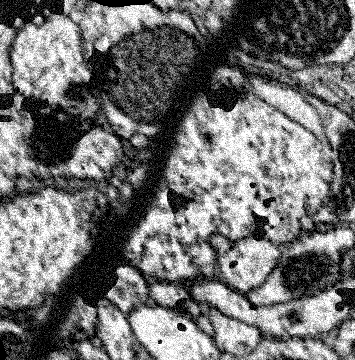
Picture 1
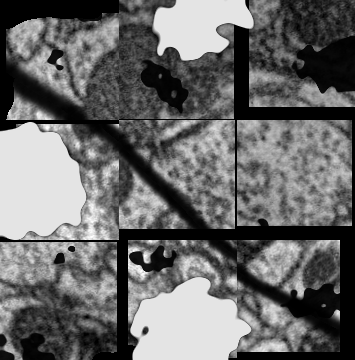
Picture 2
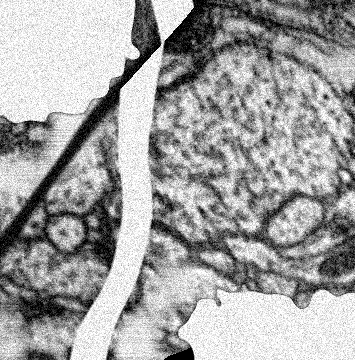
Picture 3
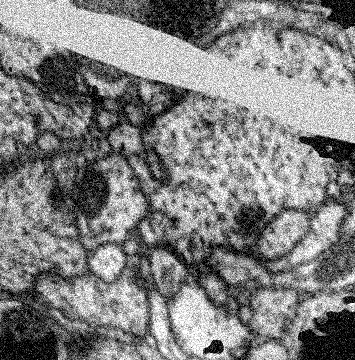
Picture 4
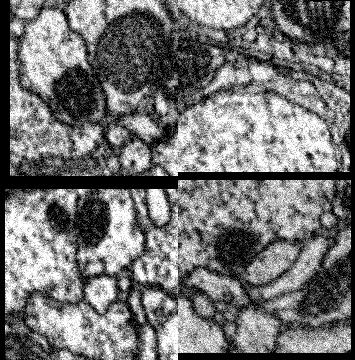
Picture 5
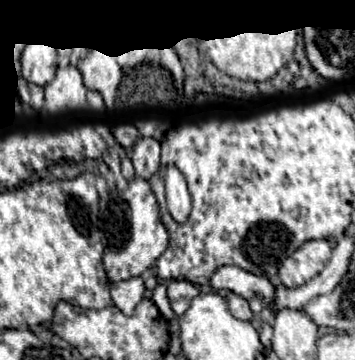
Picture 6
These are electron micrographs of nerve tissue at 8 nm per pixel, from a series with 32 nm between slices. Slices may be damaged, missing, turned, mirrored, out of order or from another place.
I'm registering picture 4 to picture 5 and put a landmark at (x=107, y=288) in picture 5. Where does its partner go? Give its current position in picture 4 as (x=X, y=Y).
(x=116, y=255)

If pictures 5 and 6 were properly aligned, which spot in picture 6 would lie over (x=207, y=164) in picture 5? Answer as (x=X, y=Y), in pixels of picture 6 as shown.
(x=232, y=153)

